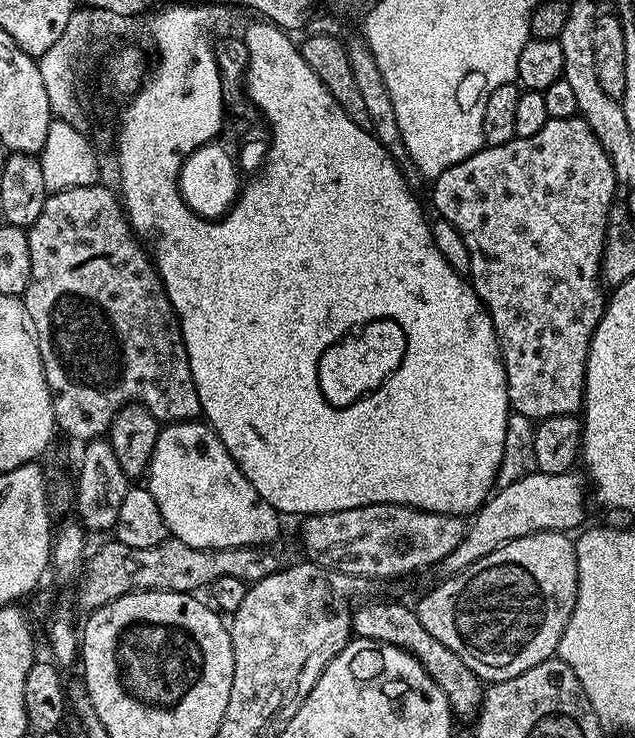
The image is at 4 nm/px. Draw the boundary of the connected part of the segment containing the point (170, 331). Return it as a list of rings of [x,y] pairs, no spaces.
[[[103,183],[83,184],[77,188],[61,188],[53,191],[42,206],[42,214],[38,214],[38,222],[27,229],[30,246],[30,282],[23,294],[24,309],[32,319],[32,331],[36,333],[38,350],[42,358],[42,366],[46,374],[48,389],[52,395],[52,409],[57,429],[61,433],[73,436],[79,442],[87,442],[103,437],[112,424],[114,414],[127,404],[141,404],[154,414],[154,418],[164,424],[181,424],[183,420],[194,420],[201,415],[198,402],[198,390],[194,386],[194,378],[190,374],[190,362],[184,345],[184,335],[180,333],[180,322],[172,308],[170,298],[166,294],[164,284],[156,273],[156,265],[150,259],[145,245],[141,243],[132,225],[128,223],[122,207],[122,201],[115,191],[103,188]]]

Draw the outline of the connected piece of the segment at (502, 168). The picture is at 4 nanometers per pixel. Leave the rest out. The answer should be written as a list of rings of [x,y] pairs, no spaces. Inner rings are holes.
[[[579,115],[561,120],[548,120],[538,130],[538,134],[525,136],[506,142],[485,146],[470,158],[463,160],[458,166],[452,166],[442,175],[435,177],[432,188],[432,204],[436,207],[435,215],[448,220],[462,234],[462,242],[466,242],[466,250],[470,250],[470,283],[480,295],[480,301],[488,309],[494,322],[496,337],[500,343],[500,357],[506,370],[508,383],[508,403],[512,412],[529,416],[532,421],[539,422],[551,416],[571,416],[579,413],[584,407],[584,379],[586,378],[586,362],[594,330],[604,313],[606,292],[602,287],[600,275],[600,257],[604,255],[604,245],[608,234],[608,214],[612,210],[616,198],[616,175],[612,169],[606,150],[594,138],[590,126]]]

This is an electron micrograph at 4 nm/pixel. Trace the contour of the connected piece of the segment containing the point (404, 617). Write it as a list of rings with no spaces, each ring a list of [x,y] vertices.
[[[374,600],[360,603],[353,609],[352,631],[359,639],[382,641],[397,648],[405,648],[428,674],[434,678],[441,690],[446,694],[451,704],[453,715],[457,718],[473,719],[479,711],[483,700],[484,684],[476,676],[458,654],[443,646],[438,638],[427,633],[422,622],[418,621],[415,609],[396,602],[376,602]]]

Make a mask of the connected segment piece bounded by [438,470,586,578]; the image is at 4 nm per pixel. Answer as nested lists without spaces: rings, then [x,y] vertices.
[[[576,470],[562,474],[546,474],[535,471],[526,474],[526,478],[518,478],[518,482],[514,482],[510,486],[496,488],[492,495],[485,500],[482,507],[477,508],[471,517],[471,520],[473,519],[472,524],[470,520],[462,543],[454,546],[454,550],[450,550],[450,554],[446,554],[446,558],[440,560],[438,571],[441,573],[439,575],[447,578],[458,574],[462,570],[466,570],[466,566],[478,562],[478,558],[486,558],[486,554],[494,554],[494,550],[506,546],[510,540],[526,538],[535,532],[563,532],[568,534],[573,531],[571,528],[577,527],[576,529],[579,529],[581,527],[579,524],[584,520],[584,488],[586,492],[585,477]]]

